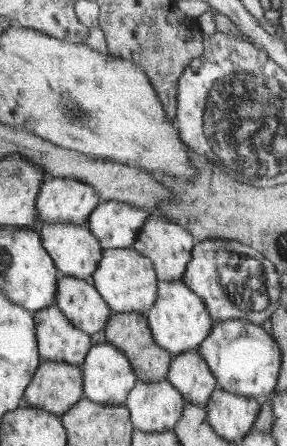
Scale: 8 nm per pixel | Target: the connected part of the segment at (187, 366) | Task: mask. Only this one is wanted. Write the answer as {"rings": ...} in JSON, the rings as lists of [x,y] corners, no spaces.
{"rings":[[[197,349],[174,357],[168,380],[192,404],[205,406],[217,389],[217,379]]]}

